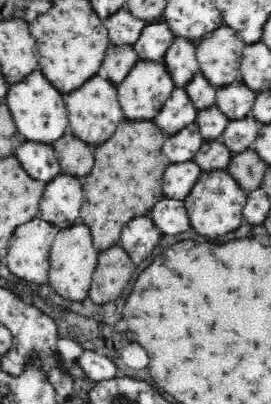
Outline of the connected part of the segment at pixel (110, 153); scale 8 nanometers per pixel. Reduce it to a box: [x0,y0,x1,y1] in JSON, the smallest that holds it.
[79,120,170,251]

